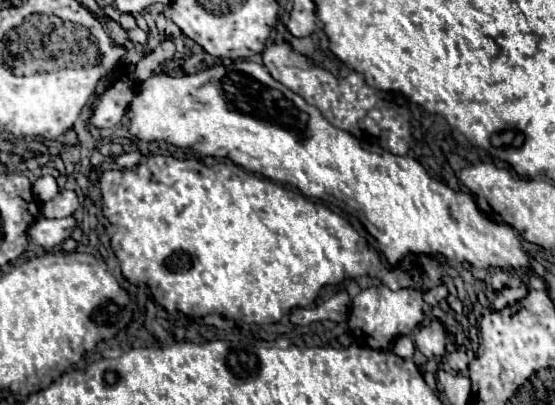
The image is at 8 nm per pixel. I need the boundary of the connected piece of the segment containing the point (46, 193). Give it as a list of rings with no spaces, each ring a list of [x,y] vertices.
[[[47,175],[47,177],[41,177],[41,179],[37,179],[37,181],[35,181],[33,191],[35,191],[35,195],[45,203],[45,201],[55,199],[55,195],[59,193],[59,187],[57,187],[55,179]]]

